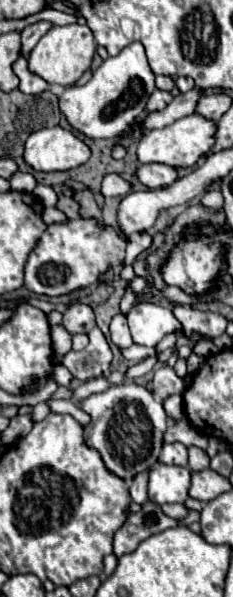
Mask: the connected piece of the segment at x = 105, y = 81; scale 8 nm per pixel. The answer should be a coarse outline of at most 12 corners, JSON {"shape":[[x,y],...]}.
{"shape":[[142,44],[60,96],[88,138],[118,138],[156,90]]}

